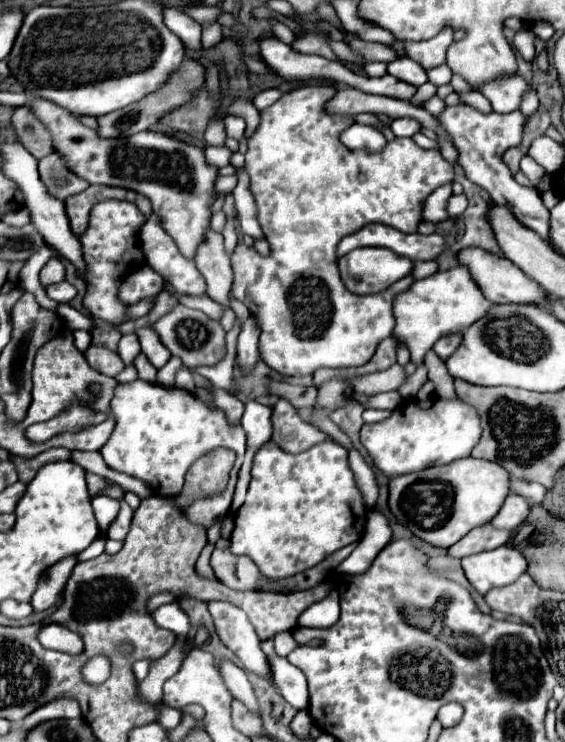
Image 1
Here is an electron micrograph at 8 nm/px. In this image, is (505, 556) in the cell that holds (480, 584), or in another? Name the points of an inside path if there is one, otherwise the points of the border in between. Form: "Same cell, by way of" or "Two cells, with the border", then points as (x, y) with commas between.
Same cell, by way of (494, 570)

